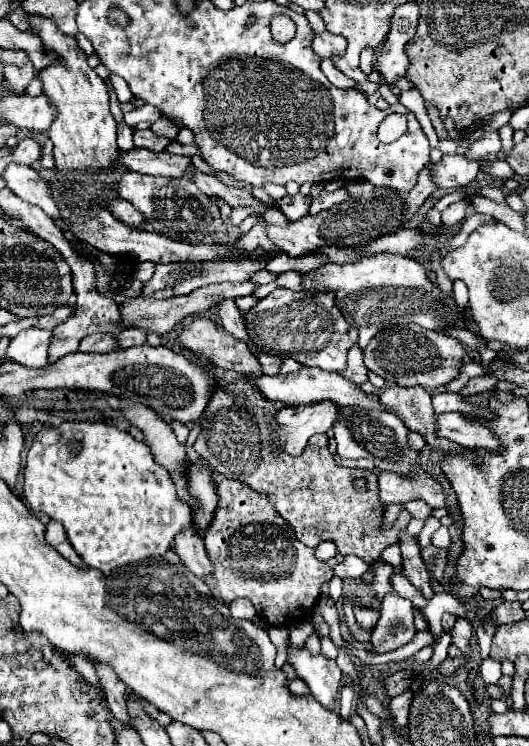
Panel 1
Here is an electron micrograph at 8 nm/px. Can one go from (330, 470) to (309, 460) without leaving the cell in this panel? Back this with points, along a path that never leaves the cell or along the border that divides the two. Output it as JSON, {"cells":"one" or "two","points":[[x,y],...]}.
{"cells":"one","points":[[318,467]]}

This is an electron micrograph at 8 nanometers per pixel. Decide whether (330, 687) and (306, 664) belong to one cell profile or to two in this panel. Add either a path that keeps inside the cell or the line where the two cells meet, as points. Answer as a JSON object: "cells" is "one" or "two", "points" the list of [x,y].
{"cells":"one","points":[[316,680]]}

